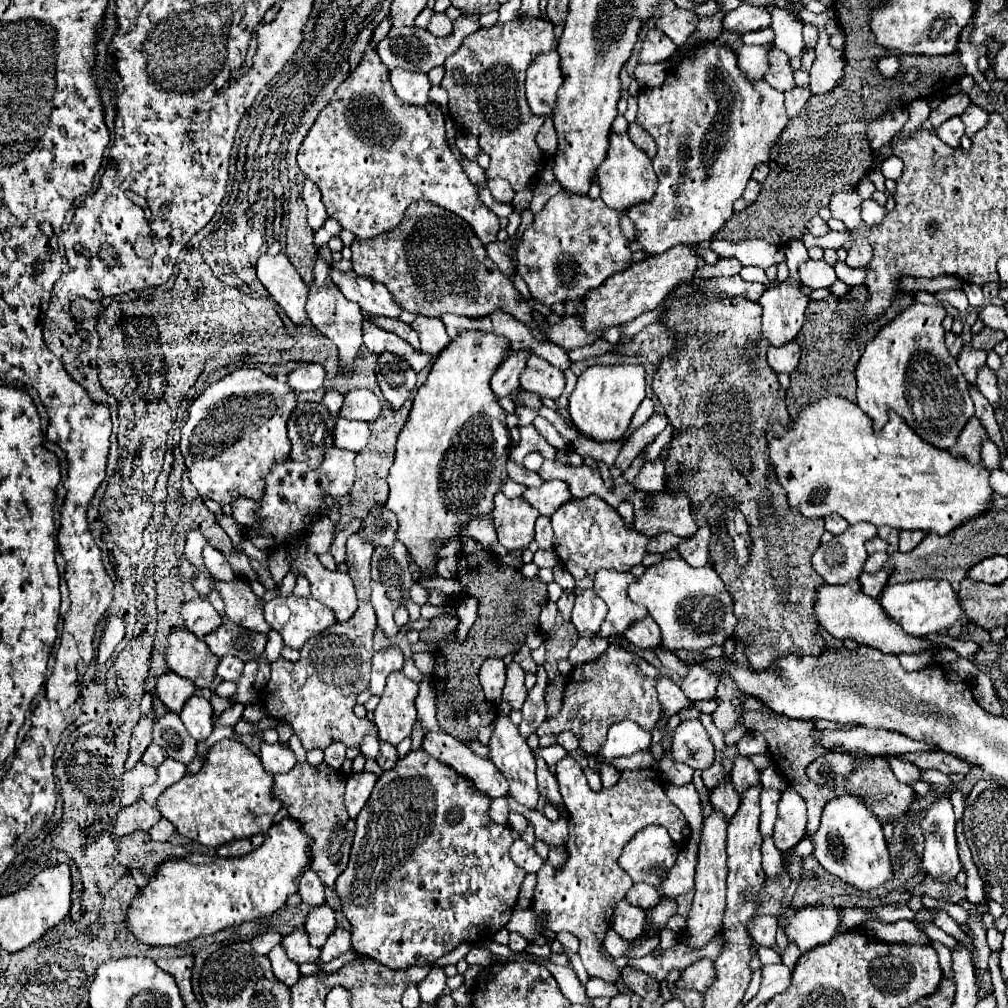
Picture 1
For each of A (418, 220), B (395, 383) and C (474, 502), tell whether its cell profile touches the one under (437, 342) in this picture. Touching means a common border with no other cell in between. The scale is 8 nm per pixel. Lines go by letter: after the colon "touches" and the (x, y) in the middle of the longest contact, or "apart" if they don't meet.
A: touches (427, 316)
B: apart
C: touches (443, 349)

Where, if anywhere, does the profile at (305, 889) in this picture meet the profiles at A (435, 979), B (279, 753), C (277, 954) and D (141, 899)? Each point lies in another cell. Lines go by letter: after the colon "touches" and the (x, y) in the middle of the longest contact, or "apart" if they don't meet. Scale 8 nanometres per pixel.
A: apart
B: apart
C: apart
D: touches (299, 878)

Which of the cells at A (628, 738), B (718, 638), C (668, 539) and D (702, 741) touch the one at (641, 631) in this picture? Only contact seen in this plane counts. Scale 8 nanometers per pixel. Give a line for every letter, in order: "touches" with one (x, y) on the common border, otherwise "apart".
A: apart
B: touches (656, 626)
C: apart
D: apart

